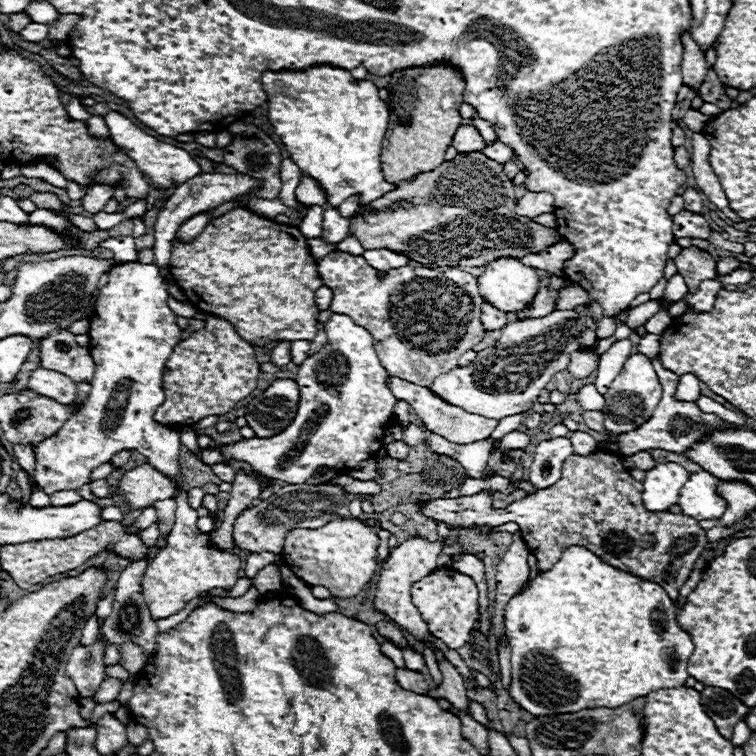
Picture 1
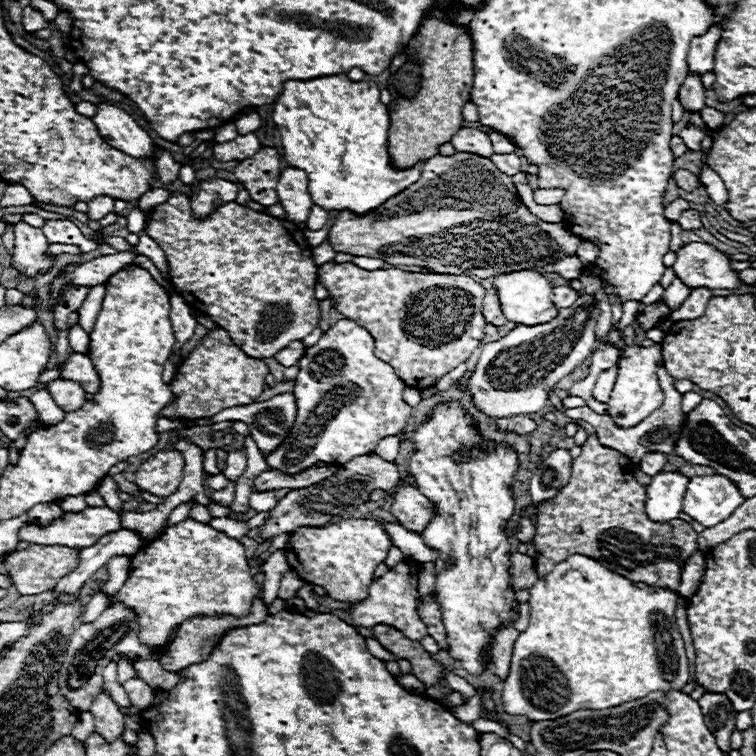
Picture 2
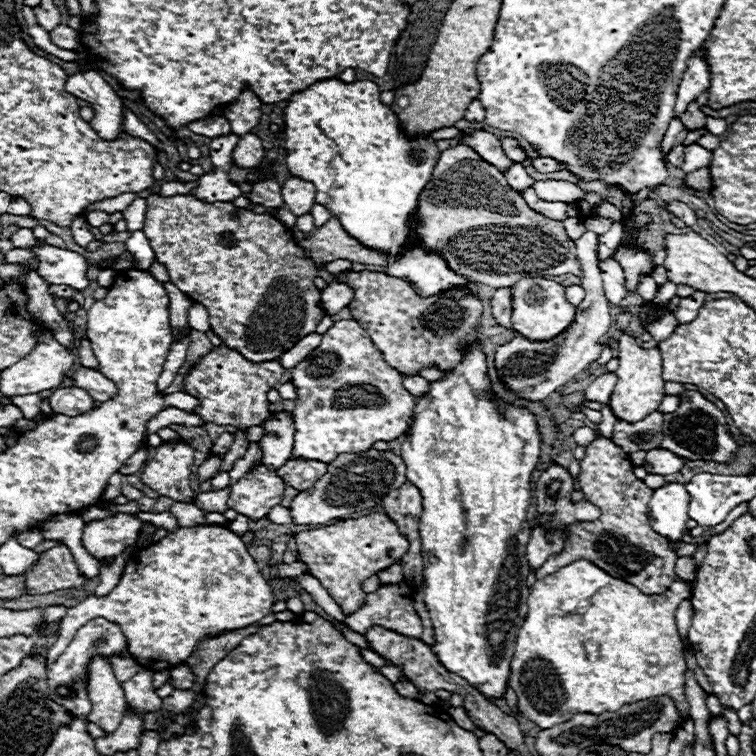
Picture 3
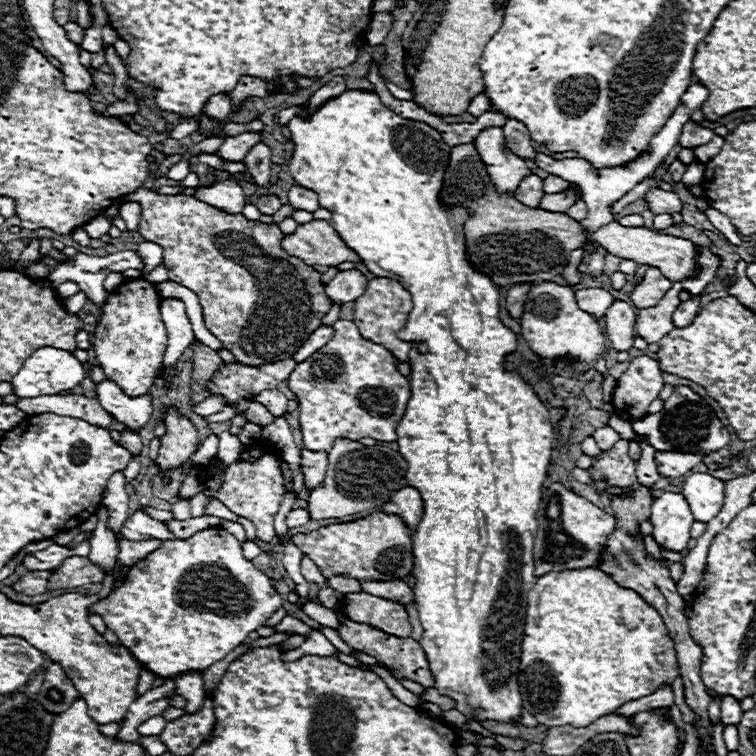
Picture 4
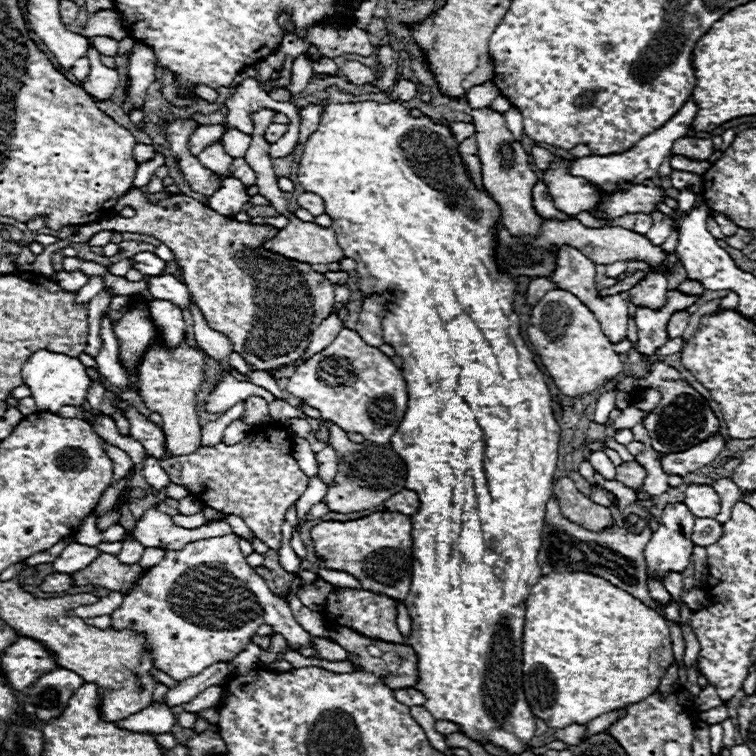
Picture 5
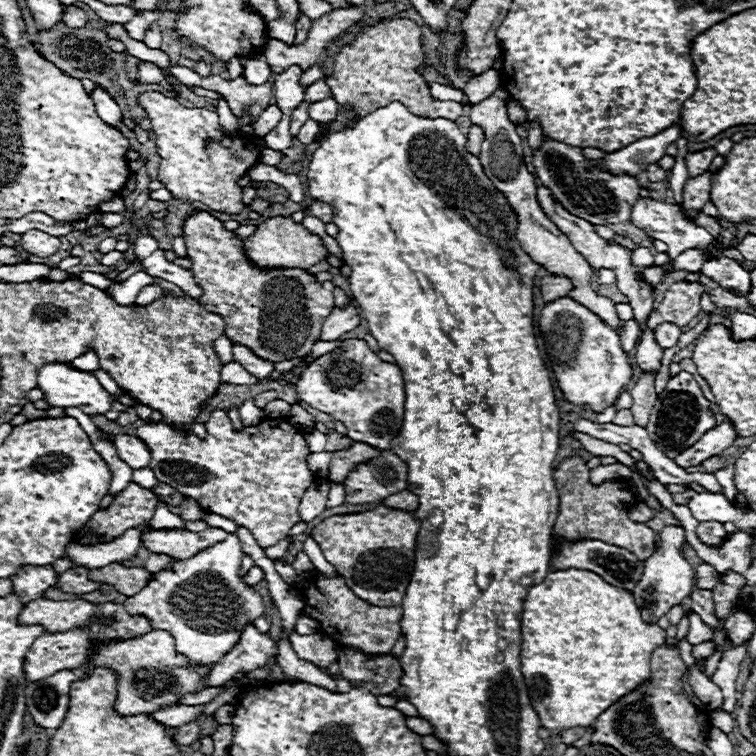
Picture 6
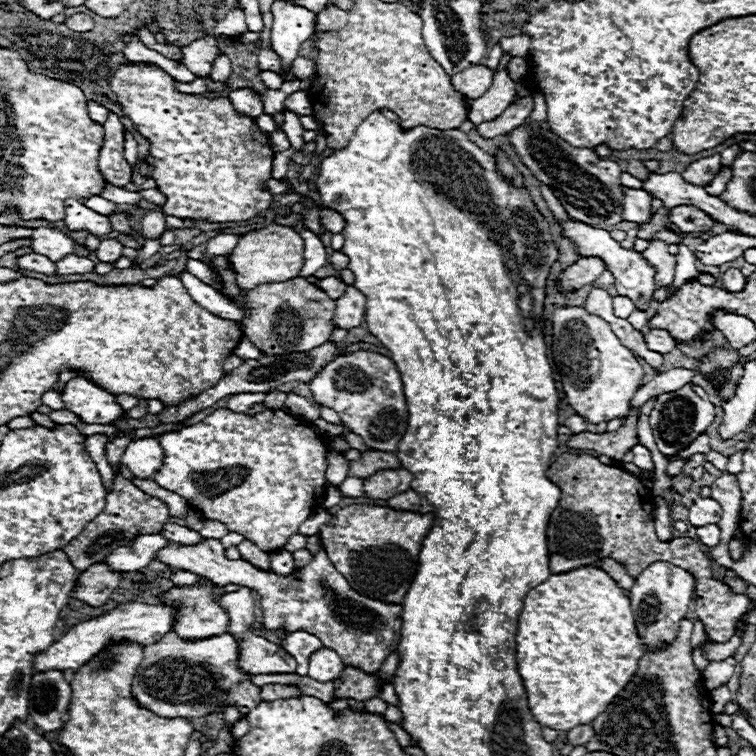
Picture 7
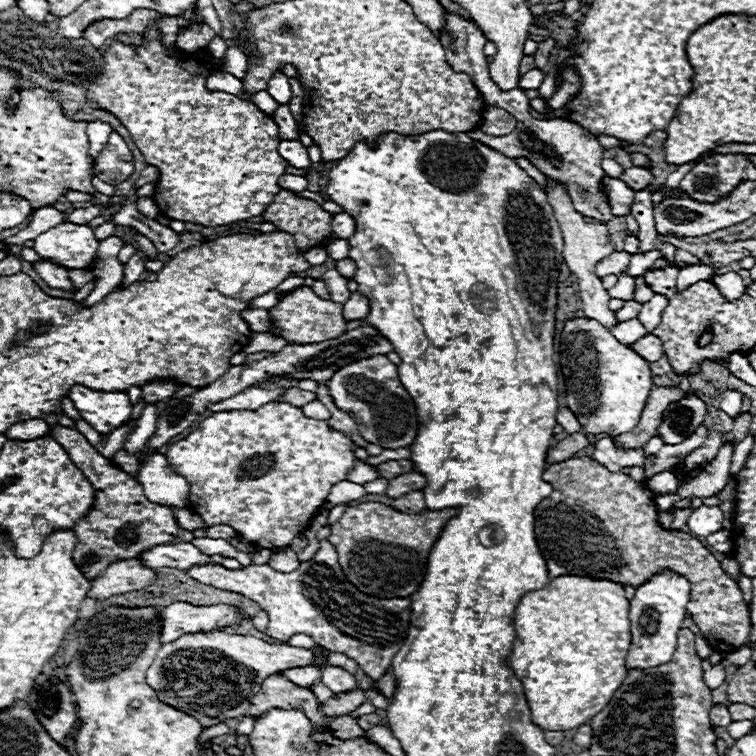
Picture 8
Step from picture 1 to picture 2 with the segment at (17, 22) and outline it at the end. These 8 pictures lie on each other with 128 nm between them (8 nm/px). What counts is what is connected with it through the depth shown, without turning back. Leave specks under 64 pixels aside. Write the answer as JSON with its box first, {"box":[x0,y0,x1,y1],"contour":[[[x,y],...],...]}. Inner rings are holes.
{"box":[22,6,50,32],"contour":[[[32,6],[24,8],[22,24],[24,24],[24,30],[28,30],[28,32],[36,32],[36,30],[50,28],[50,22],[42,16],[42,12],[38,12],[38,10],[36,10],[36,8],[32,8]]]}

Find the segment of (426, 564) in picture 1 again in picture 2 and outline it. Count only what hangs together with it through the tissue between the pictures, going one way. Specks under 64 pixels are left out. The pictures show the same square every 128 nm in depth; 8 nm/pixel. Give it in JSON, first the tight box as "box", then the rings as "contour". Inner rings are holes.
{"box":[350,560,428,640],"contour":[[[404,560],[396,564],[390,572],[386,572],[382,578],[370,584],[370,596],[364,602],[352,605],[350,608],[352,624],[360,628],[372,628],[376,624],[386,624],[386,626],[400,630],[404,636],[412,640],[422,640],[428,632],[426,632],[426,624],[418,616],[416,594],[418,594],[418,564],[412,560]]]}

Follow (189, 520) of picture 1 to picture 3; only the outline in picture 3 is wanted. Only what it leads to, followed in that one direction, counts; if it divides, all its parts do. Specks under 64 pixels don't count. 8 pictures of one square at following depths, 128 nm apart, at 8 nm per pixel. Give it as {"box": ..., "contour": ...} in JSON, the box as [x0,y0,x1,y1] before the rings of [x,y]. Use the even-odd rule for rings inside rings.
{"box":[46,526,274,672],"contour":[[[224,526],[178,528],[178,532],[168,534],[158,544],[152,544],[132,554],[126,570],[122,572],[120,584],[108,596],[88,596],[74,608],[68,608],[68,614],[62,618],[60,636],[48,650],[46,666],[50,668],[58,660],[58,656],[66,650],[80,626],[84,626],[92,618],[106,618],[120,626],[122,634],[128,640],[128,650],[140,666],[152,672],[170,670],[184,664],[196,652],[200,640],[256,624],[272,610],[272,604],[274,592],[238,534]]]}

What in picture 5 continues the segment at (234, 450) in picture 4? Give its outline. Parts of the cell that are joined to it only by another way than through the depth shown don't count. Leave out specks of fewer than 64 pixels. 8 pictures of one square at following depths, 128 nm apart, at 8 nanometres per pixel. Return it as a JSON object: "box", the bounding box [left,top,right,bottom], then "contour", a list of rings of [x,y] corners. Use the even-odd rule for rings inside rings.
{"box":[224,420,248,444],"contour":[[[234,420],[226,430],[224,430],[224,442],[226,444],[238,444],[246,434],[248,434],[248,426],[242,420]]]}

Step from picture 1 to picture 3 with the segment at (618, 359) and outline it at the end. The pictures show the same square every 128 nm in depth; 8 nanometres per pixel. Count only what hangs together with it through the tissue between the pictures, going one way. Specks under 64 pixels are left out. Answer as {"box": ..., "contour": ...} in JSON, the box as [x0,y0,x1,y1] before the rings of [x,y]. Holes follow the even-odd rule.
{"box":[584,376,616,404],"contour":[[[598,376],[586,390],[584,390],[584,396],[588,400],[594,400],[594,402],[600,402],[600,404],[608,404],[610,402],[610,394],[616,386],[616,376]]]}

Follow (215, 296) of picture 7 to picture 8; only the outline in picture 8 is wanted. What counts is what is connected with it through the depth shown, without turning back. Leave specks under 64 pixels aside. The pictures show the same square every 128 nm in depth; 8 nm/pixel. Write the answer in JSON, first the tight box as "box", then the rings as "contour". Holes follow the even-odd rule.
{"box":[244,308,274,332],"contour":[[[252,308],[244,312],[244,320],[248,322],[252,332],[272,332],[274,324],[270,322],[270,314],[264,308]]]}

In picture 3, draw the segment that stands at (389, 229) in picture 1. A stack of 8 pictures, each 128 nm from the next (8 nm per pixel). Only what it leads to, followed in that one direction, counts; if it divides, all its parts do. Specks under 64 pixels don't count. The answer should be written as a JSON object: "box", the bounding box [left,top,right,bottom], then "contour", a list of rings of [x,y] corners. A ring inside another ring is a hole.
{"box":[298,146,582,288],"contour":[[[456,146],[440,154],[440,160],[432,172],[432,180],[428,182],[428,188],[424,188],[424,192],[420,194],[418,204],[420,204],[420,214],[418,214],[420,236],[426,242],[426,246],[438,250],[446,258],[452,270],[456,270],[462,276],[468,276],[474,282],[492,288],[506,288],[522,278],[582,274],[580,264],[576,260],[576,246],[568,238],[564,230],[564,222],[548,220],[544,214],[528,208],[524,198],[508,186],[504,174],[498,172],[496,166],[482,160],[468,146]],[[334,216],[324,226],[312,230],[304,240],[300,240],[298,246],[316,266],[324,266],[334,260],[350,260],[350,262],[374,264],[374,266],[386,264],[386,256],[362,248],[358,240],[350,238],[342,230],[340,222]]]}

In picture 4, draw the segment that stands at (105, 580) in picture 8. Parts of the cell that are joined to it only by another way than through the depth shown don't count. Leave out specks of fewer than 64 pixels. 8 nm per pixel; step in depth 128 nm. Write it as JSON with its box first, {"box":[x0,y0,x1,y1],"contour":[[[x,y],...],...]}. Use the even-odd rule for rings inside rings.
{"box":[14,570,50,596],"contour":[[[36,570],[36,572],[28,572],[26,576],[22,576],[16,584],[14,590],[28,594],[28,596],[36,596],[36,594],[44,594],[48,590],[48,578],[50,572],[46,570]]]}

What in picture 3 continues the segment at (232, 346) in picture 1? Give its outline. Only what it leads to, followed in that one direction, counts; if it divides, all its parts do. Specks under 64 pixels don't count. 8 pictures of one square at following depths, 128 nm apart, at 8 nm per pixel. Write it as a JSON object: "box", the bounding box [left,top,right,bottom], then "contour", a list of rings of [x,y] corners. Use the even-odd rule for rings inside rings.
{"box":[184,344,284,430],"contour":[[[222,344],[190,370],[184,380],[184,386],[190,396],[196,396],[200,400],[196,414],[200,414],[208,422],[230,424],[242,430],[250,426],[262,426],[272,416],[272,412],[268,410],[266,392],[280,382],[282,374],[284,368],[278,360],[250,362],[244,360],[244,356],[240,356],[236,350],[226,348]]]}

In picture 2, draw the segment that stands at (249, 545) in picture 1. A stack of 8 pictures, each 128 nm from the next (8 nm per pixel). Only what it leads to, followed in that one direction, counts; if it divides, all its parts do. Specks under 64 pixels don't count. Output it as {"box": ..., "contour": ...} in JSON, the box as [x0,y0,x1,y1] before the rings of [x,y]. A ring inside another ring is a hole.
{"box":[260,454,402,538],"contour":[[[378,454],[356,456],[348,464],[338,466],[336,474],[310,486],[288,492],[282,500],[278,500],[276,508],[272,508],[272,518],[260,528],[264,538],[274,538],[284,532],[292,532],[298,526],[324,526],[334,516],[344,516],[350,508],[358,508],[360,504],[370,500],[374,490],[392,490],[402,480],[402,474],[394,462],[382,460]]]}

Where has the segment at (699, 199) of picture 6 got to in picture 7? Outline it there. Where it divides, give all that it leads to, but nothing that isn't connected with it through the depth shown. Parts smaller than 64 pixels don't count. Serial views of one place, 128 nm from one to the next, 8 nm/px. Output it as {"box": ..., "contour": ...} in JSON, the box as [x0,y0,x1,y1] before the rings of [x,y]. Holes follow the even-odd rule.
{"box":[666,206,716,234],"contour":[[[676,206],[670,210],[666,224],[674,224],[684,234],[700,234],[710,230],[716,220],[712,220],[704,210],[696,206]]]}

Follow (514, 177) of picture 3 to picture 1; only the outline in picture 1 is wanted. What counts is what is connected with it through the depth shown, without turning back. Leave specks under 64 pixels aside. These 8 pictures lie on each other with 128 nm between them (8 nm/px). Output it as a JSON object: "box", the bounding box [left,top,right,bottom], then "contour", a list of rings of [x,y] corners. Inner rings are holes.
{"box":[484,142,514,164],"contour":[[[502,142],[486,146],[486,148],[484,148],[484,156],[488,156],[490,160],[496,160],[498,164],[506,164],[506,162],[514,160],[514,152],[512,152],[512,148],[508,148],[508,146],[502,144]]]}

